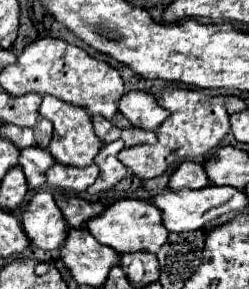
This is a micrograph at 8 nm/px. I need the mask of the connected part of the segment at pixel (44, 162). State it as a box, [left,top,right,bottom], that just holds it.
[19,146,55,190]

